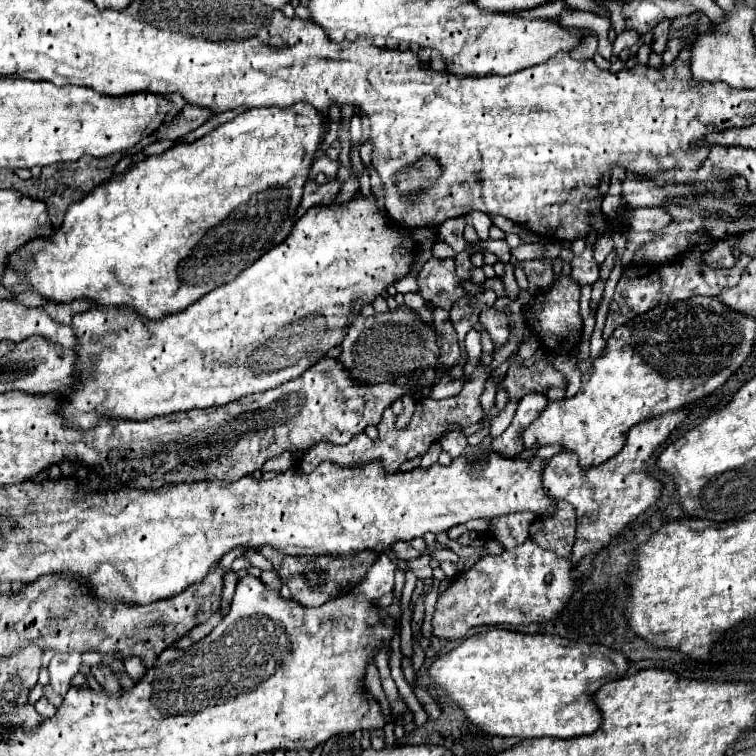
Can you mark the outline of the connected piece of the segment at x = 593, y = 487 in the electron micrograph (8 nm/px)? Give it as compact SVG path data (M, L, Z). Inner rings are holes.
M686 410L674 414L662 414L650 422L640 422L628 434L624 448L610 460L590 470L578 470L574 454L558 452L548 460L542 470L542 486L548 498L566 500L576 510L576 542L572 548L570 564L576 566L582 558L600 552L608 542L624 530L632 520L636 520L644 510L648 510L660 496L662 484L646 474L646 462L654 450L666 442L670 430L686 418Z

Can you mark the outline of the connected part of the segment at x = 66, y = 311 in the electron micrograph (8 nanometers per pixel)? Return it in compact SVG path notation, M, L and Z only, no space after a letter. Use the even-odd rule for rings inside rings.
M72 302L72 304L44 304L42 306L58 324L70 324L70 318L78 312L84 312L90 308L90 302Z

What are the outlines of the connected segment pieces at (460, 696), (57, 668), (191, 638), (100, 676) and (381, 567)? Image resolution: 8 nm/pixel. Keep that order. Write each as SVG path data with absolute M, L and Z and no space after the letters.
M494 628L466 638L458 648L436 658L428 668L428 676L448 694L456 708L464 712L468 724L486 734L516 738L574 738L592 734L600 726L600 710L596 710L592 696L602 684L624 676L626 668L626 658L606 646L572 642L560 636L532 636Z
M54 654L50 660L50 686L56 694L66 696L70 680L80 672L80 654Z
M218 610L218 612L214 612L214 614L212 614L204 624L194 626L194 628L184 636L184 638L180 638L180 642L178 642L176 646L178 646L178 648L188 648L190 644L194 644L194 642L198 642L200 638L204 638L204 636L206 636L206 634L208 634L208 632L210 632L218 622L220 622L220 620L222 620L222 612Z
M96 666L92 670L92 676L108 690L108 694L116 694L116 692L122 690L122 686L118 684L118 678L108 668L104 668L104 666Z
M380 554L376 562L370 566L370 570L366 572L364 580L352 590L352 596L362 594L366 596L366 600L374 600L394 592L394 570L396 564L392 564L388 556Z

